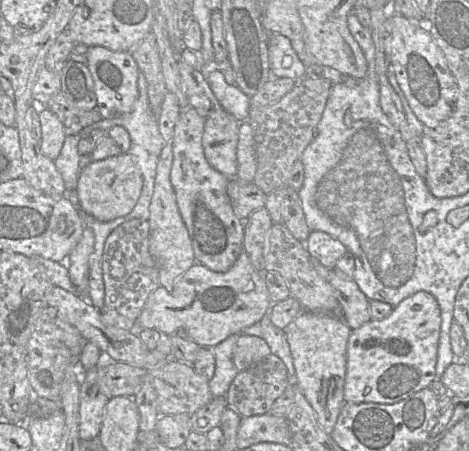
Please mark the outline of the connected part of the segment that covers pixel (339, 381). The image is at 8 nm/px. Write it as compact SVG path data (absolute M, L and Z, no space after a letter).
M304 311L284 329L295 368L295 382L314 409L321 428L330 435L344 402L346 351L352 330L338 317Z

